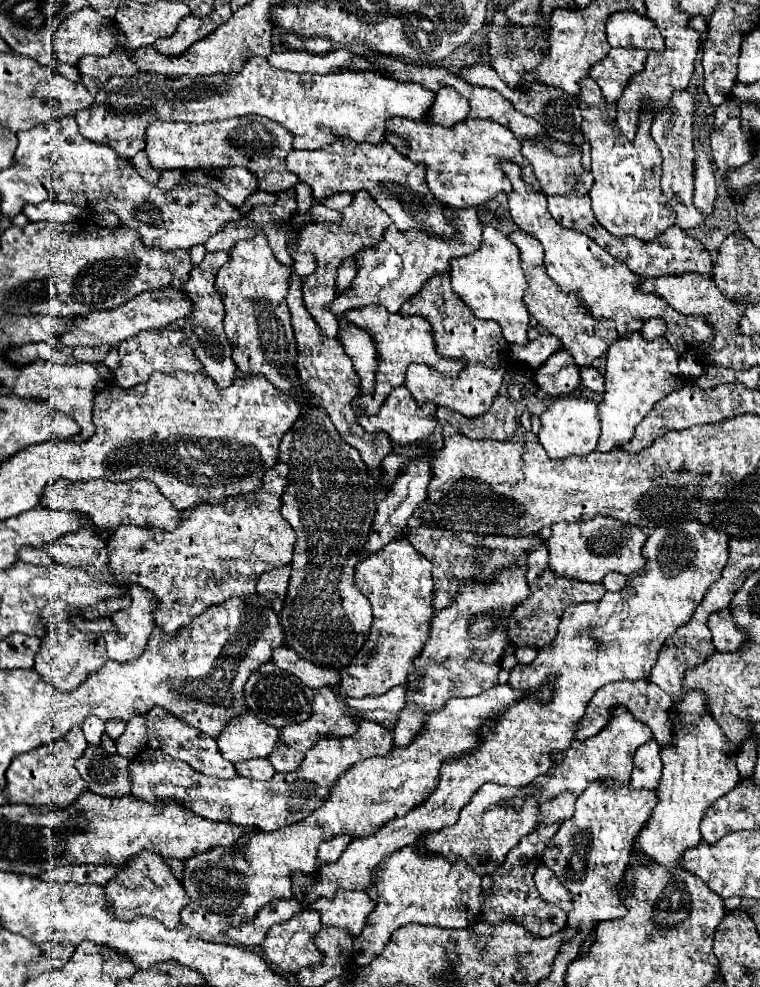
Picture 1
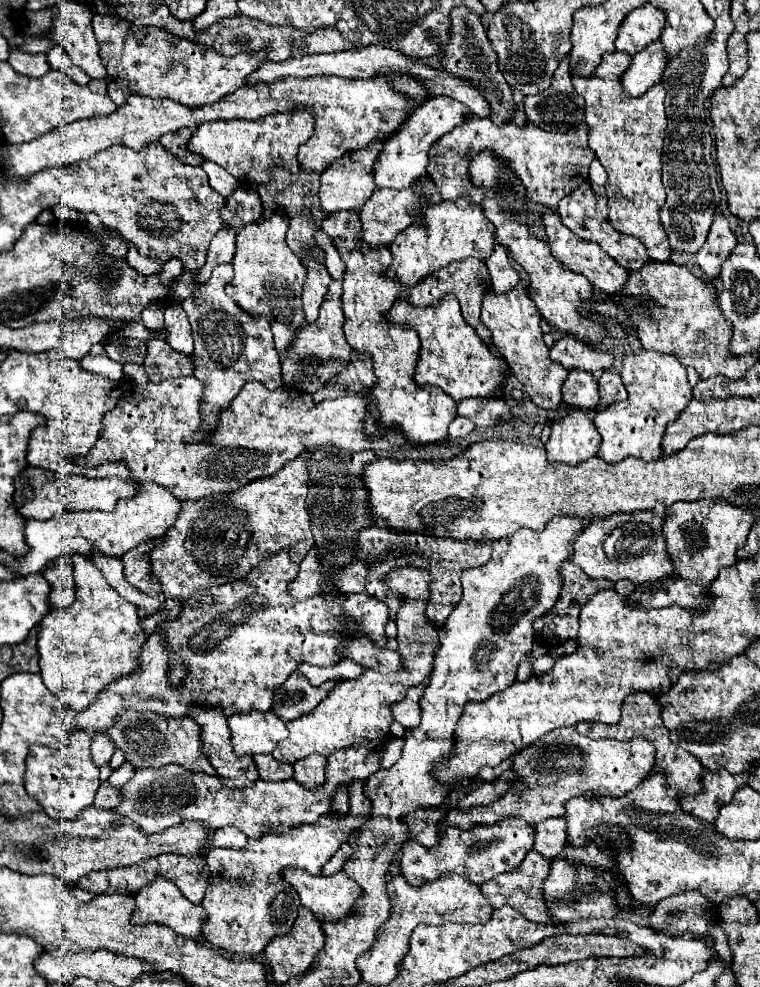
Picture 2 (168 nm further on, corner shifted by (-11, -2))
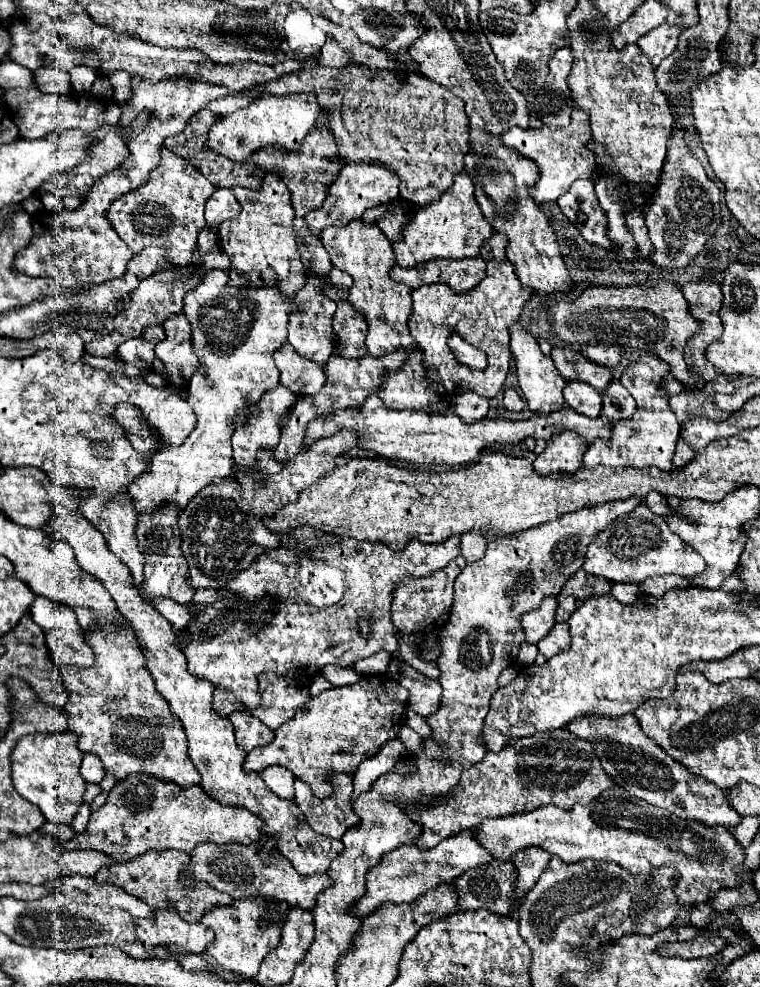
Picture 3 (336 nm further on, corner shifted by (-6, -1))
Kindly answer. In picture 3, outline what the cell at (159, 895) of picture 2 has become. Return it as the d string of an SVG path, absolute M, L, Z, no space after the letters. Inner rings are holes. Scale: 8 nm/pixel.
M154 909L154 919L134 919L136 935L152 951L162 945L174 955L204 955L214 933L202 923L186 923L172 909Z

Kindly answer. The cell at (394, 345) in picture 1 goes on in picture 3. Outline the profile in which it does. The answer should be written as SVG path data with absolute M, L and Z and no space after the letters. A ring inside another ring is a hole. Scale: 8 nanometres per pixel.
M494 231L486 243L482 243L480 255L488 259L488 275L478 287L474 287L465 294L457 294L444 283L436 285L422 285L412 291L414 301L414 313L408 321L410 335L418 341L424 353L424 367L432 381L438 381L442 385L450 385L450 393L462 393L462 391L478 391L478 395L486 395L486 399L492 399L500 393L502 383L508 373L510 363L510 325L518 319L522 305L530 299L534 289L524 287L518 281L518 275L514 271L514 265L506 259L506 235ZM452 331L458 331L468 343L474 347L482 347L482 351L488 355L488 367L484 371L474 371L470 367L458 365L454 355L448 351L448 337Z

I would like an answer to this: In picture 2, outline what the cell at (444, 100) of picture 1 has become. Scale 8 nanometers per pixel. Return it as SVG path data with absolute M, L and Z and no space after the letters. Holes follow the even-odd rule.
M433 96L419 110L415 110L407 122L383 144L383 152L375 160L375 184L377 188L403 190L409 188L415 180L425 178L427 152L429 146L443 134L451 132L455 126L465 122L465 106L449 96Z

